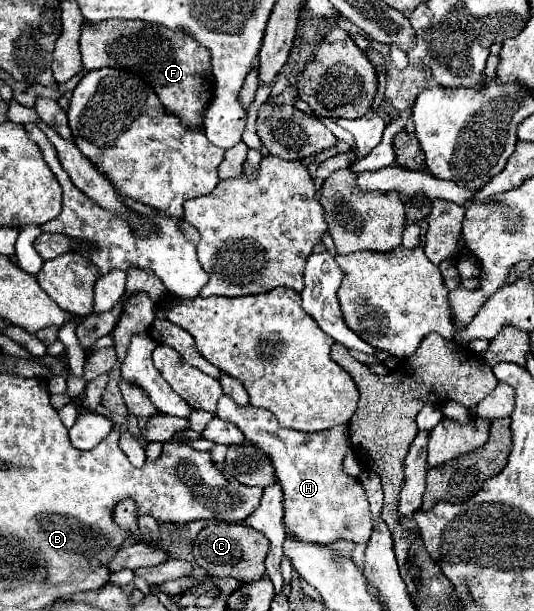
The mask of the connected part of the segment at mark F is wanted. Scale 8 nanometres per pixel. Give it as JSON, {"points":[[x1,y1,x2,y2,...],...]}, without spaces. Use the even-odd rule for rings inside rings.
{"points":[[109,19,85,25,79,45,85,71,115,67,137,73,153,87,169,115,177,115,181,125,189,131,203,131,205,107,213,99,213,71,209,49,201,47,201,43,197,43,193,37,153,23]]}

